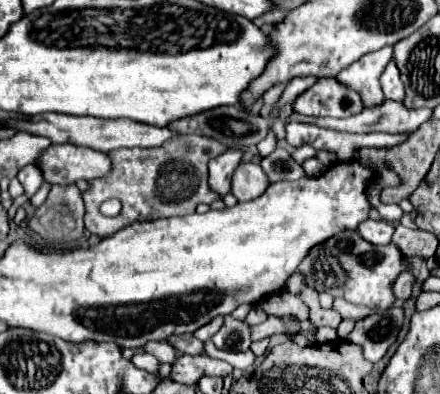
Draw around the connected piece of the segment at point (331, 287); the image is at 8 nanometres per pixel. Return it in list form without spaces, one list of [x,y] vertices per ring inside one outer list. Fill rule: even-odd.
[[[342,231],[332,239],[318,243],[308,251],[298,267],[298,273],[306,277],[306,285],[314,287],[318,293],[326,291],[332,297],[346,299],[354,305],[368,305],[378,309],[388,309],[394,301],[392,281],[406,269],[406,259],[396,249],[394,243],[378,247],[360,237],[358,231]]]

